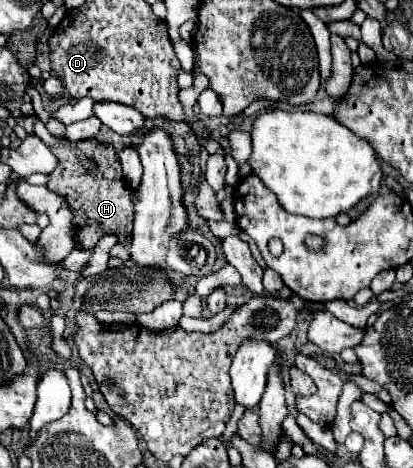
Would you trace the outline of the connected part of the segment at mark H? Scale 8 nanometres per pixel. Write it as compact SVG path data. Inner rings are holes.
M105 136L87 138L81 142L67 142L63 146L51 146L51 152L57 156L59 166L49 174L49 182L45 184L51 192L59 194L69 210L73 212L73 226L75 226L75 242L77 248L91 250L103 234L115 234L117 244L129 248L131 246L131 232L133 232L133 200L131 200L131 186L123 180L119 158ZM79 156L87 156L95 162L95 172L85 170L81 166Z

